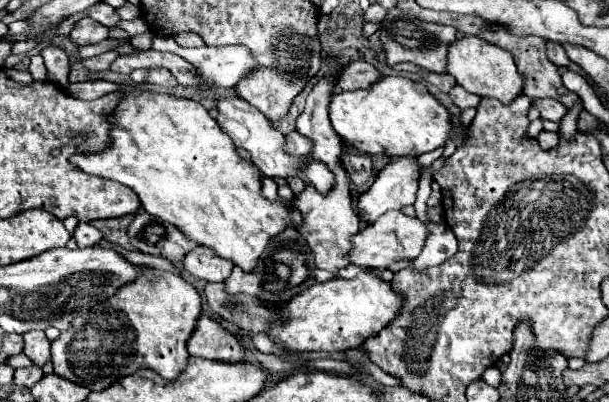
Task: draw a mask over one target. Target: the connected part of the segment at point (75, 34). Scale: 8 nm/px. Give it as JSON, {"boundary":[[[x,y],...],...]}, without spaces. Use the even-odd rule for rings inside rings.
{"boundary":[[[83,17],[75,23],[73,31],[69,33],[69,39],[83,47],[83,45],[93,45],[93,43],[99,43],[103,39],[109,37],[109,29],[103,27],[103,25],[97,25],[97,21],[89,19],[89,17]]]}

